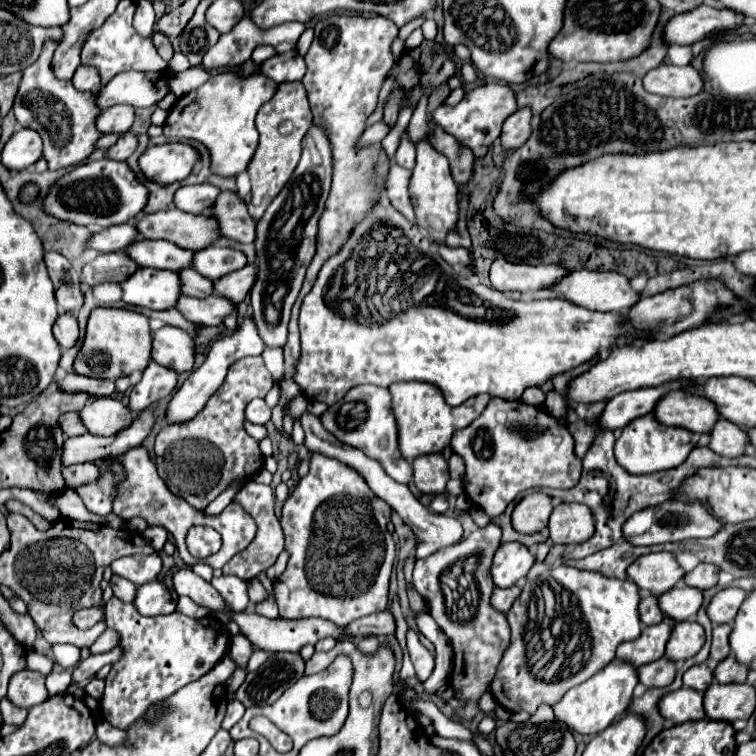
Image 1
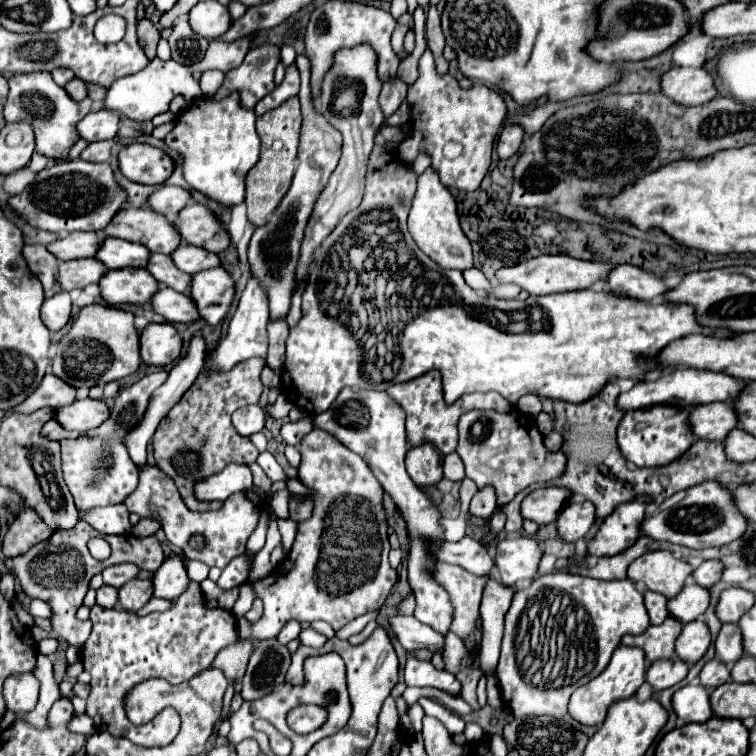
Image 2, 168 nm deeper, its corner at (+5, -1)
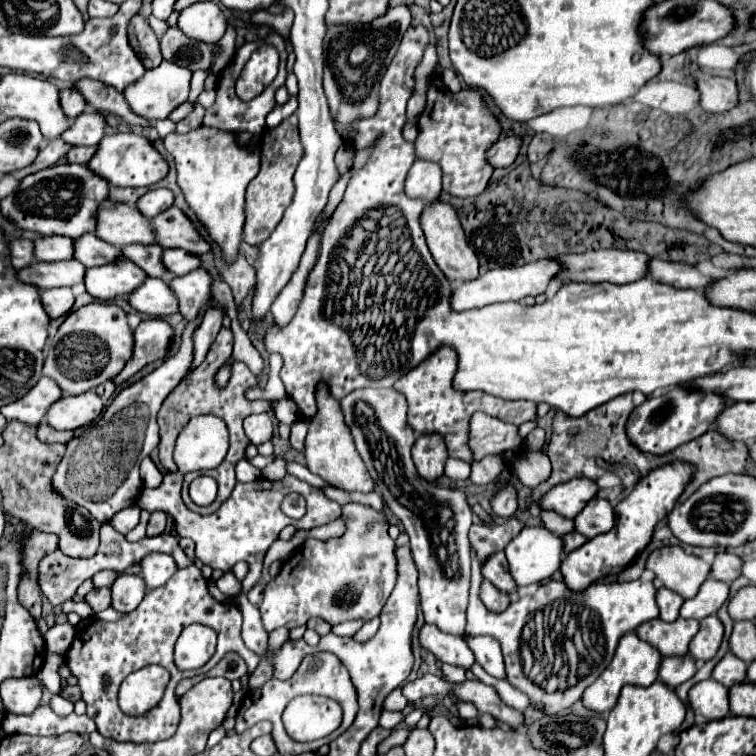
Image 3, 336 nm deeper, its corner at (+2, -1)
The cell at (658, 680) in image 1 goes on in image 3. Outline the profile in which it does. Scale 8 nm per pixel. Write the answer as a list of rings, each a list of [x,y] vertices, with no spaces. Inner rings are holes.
[[[690,654],[686,656],[668,656],[660,664],[660,680],[676,688],[682,682],[690,680],[696,674],[696,662]]]

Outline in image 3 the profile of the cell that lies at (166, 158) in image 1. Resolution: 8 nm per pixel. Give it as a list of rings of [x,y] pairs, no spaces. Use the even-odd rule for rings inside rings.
[[[118,132],[118,134],[106,134],[96,150],[96,156],[90,158],[90,162],[86,164],[92,172],[98,172],[98,176],[104,176],[104,180],[108,180],[112,186],[152,186],[156,182],[160,182],[166,172],[168,172],[168,164],[166,160],[158,154],[158,150],[150,144],[148,138],[138,136],[134,132]]]

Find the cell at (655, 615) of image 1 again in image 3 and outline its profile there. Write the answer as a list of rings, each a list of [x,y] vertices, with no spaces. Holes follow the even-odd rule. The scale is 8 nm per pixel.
[[[660,588],[656,594],[658,608],[660,608],[660,618],[664,622],[674,622],[680,614],[680,606],[684,604],[684,598],[668,588]]]

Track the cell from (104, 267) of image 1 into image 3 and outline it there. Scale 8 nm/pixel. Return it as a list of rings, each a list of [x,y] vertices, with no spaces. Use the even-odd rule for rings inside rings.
[[[64,260],[64,262],[38,262],[16,270],[18,280],[24,284],[32,284],[38,290],[46,288],[60,288],[60,286],[74,286],[78,282],[84,282],[86,268],[82,268],[76,260]]]

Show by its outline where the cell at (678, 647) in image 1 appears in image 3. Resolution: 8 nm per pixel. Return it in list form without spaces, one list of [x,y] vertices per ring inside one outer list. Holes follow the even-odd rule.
[[[716,614],[704,618],[700,622],[700,632],[690,642],[690,654],[696,660],[710,660],[718,652],[724,638],[724,626]]]

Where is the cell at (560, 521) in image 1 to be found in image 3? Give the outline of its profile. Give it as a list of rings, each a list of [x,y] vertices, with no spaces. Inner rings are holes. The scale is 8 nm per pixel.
[[[592,498],[586,508],[574,518],[576,530],[584,534],[586,538],[594,538],[598,534],[604,534],[614,528],[616,524],[616,512],[608,500]]]

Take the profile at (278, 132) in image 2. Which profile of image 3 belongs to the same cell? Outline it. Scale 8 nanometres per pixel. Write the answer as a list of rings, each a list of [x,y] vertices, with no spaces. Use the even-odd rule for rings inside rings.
[[[292,114],[278,128],[272,128],[270,132],[264,132],[262,136],[262,168],[258,176],[246,188],[244,240],[250,246],[260,246],[262,240],[266,240],[270,232],[274,232],[274,228],[278,226],[284,210],[288,208],[294,196],[292,176],[300,158],[302,158],[302,144],[300,144],[300,134],[298,134],[298,118],[296,114]]]

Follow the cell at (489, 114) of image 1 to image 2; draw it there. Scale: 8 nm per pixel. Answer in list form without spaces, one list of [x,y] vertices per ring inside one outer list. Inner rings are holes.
[[[427,48],[419,62],[419,78],[413,86],[409,86],[407,102],[411,106],[413,128],[409,140],[403,140],[397,148],[399,160],[413,162],[415,152],[427,152],[433,160],[431,166],[439,172],[439,178],[447,188],[457,188],[463,192],[477,190],[491,166],[493,144],[507,114],[507,106],[501,94],[483,84],[475,84],[473,88],[463,90],[451,74],[439,76],[435,72],[433,54]],[[447,142],[459,142],[463,146],[463,152],[453,160],[443,154]]]

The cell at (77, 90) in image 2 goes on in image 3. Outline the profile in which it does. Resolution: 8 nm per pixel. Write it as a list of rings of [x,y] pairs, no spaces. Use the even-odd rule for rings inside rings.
[[[68,88],[60,92],[60,104],[68,118],[76,118],[86,108],[86,100],[82,98],[82,94],[78,90],[68,90]]]

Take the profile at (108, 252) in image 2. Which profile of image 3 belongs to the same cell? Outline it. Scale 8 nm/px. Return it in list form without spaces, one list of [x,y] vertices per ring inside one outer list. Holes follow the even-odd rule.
[[[86,234],[86,236],[80,236],[74,240],[74,256],[72,258],[78,260],[80,264],[84,264],[86,268],[110,264],[118,256],[120,256],[118,248],[104,244],[94,234]]]

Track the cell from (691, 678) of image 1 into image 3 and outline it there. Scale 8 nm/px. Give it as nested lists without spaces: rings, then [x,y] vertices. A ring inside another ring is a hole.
[[[728,652],[714,668],[712,678],[718,680],[720,684],[724,684],[726,688],[734,686],[736,682],[744,682],[746,680],[746,668],[748,664],[740,658],[736,658],[732,652]]]

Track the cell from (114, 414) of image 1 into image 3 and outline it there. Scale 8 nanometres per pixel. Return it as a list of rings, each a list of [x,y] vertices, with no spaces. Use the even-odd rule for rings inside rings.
[[[88,390],[78,396],[64,396],[62,400],[54,402],[48,412],[46,420],[56,430],[76,430],[80,426],[90,424],[102,412],[104,402],[94,390]]]

